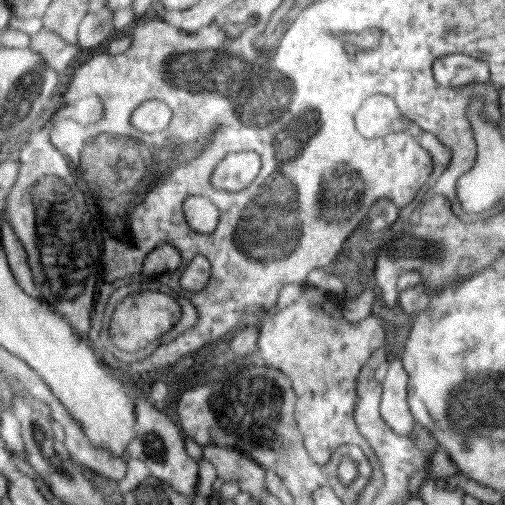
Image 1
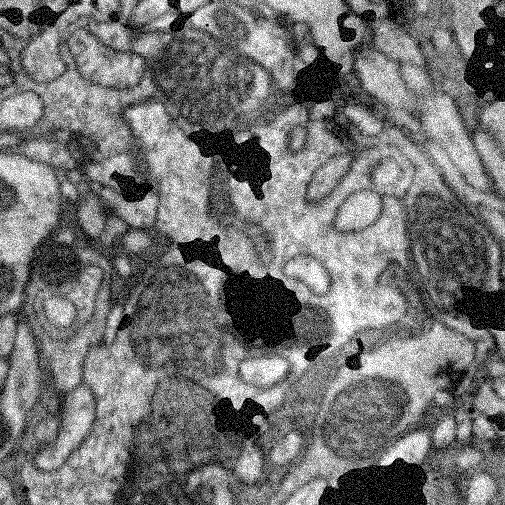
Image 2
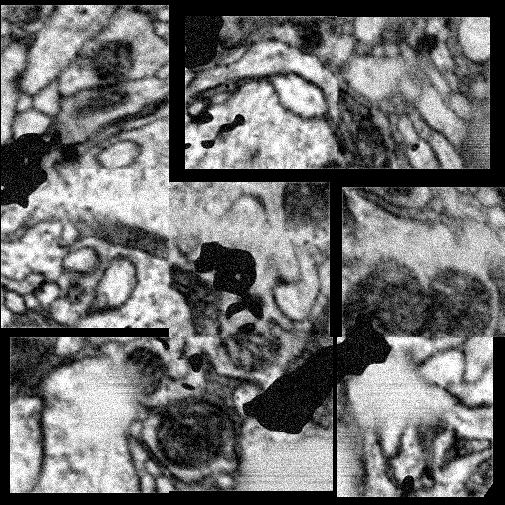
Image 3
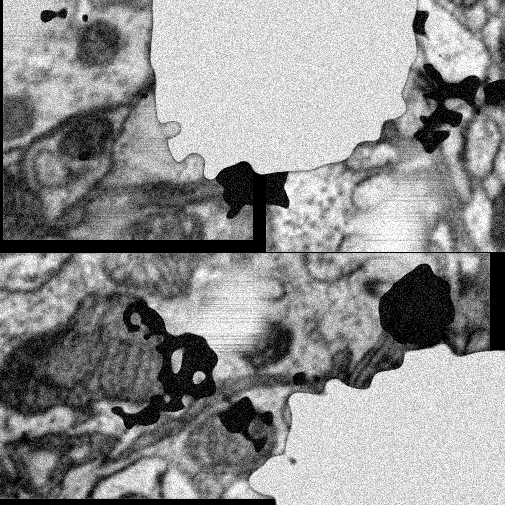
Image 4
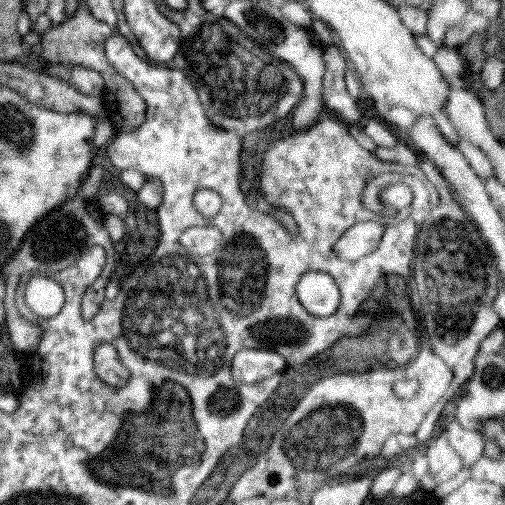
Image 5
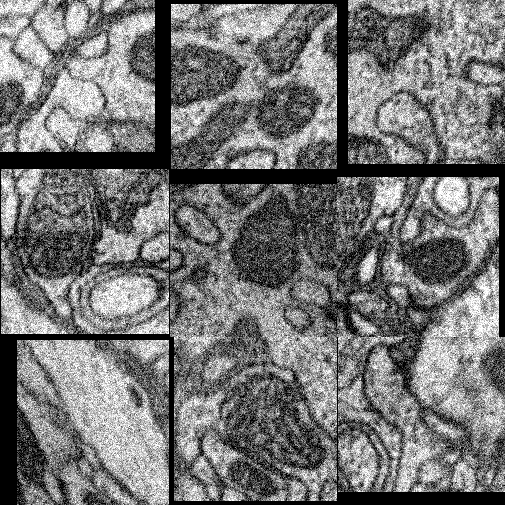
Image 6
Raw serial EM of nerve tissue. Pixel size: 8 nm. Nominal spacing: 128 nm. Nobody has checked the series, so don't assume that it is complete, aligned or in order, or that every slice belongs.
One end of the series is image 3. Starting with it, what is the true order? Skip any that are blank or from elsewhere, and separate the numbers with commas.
3, 4, 2, 5, 6, 1

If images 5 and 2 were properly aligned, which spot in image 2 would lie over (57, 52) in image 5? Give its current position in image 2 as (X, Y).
(15, 109)

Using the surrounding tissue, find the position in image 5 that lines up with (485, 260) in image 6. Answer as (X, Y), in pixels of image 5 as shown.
(19, 238)

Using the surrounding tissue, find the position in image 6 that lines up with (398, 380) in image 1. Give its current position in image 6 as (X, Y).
(403, 368)

